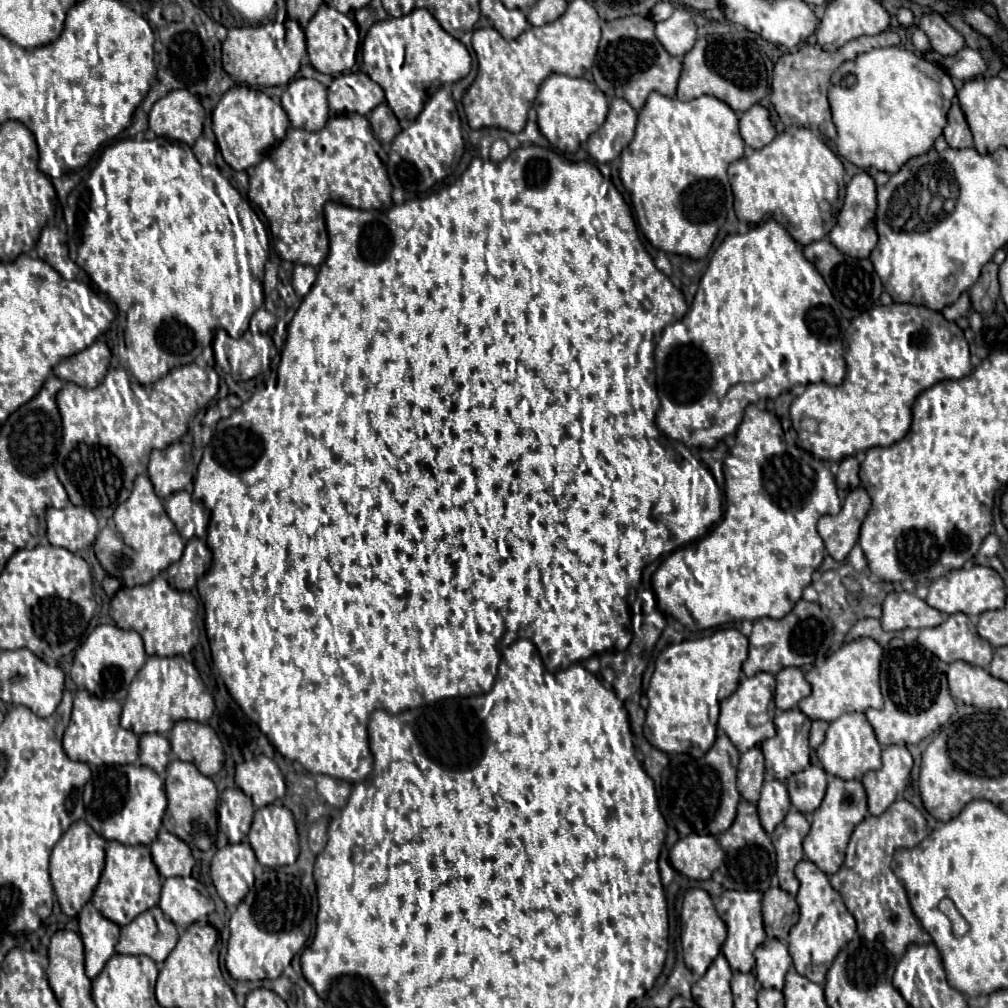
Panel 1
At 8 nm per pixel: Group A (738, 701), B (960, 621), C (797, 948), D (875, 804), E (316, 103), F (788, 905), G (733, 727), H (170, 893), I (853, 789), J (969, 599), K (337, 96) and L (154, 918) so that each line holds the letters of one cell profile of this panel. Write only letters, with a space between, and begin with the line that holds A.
A G
B
C
D
E
F
H
I
J
K
L

